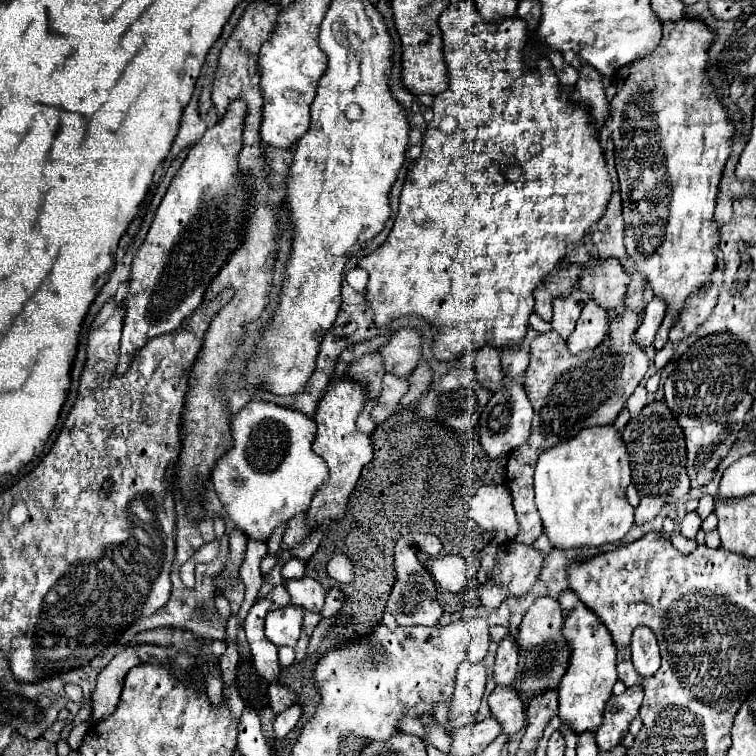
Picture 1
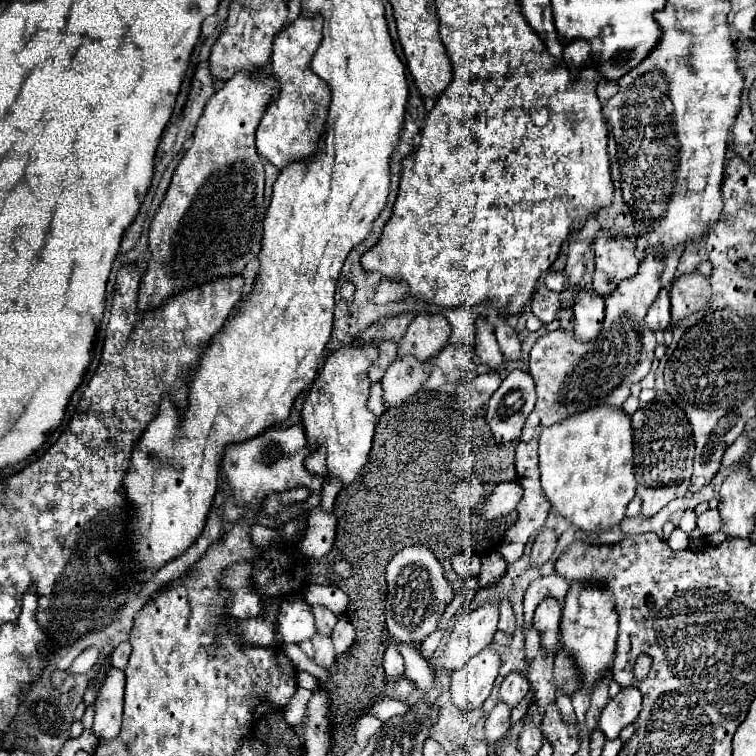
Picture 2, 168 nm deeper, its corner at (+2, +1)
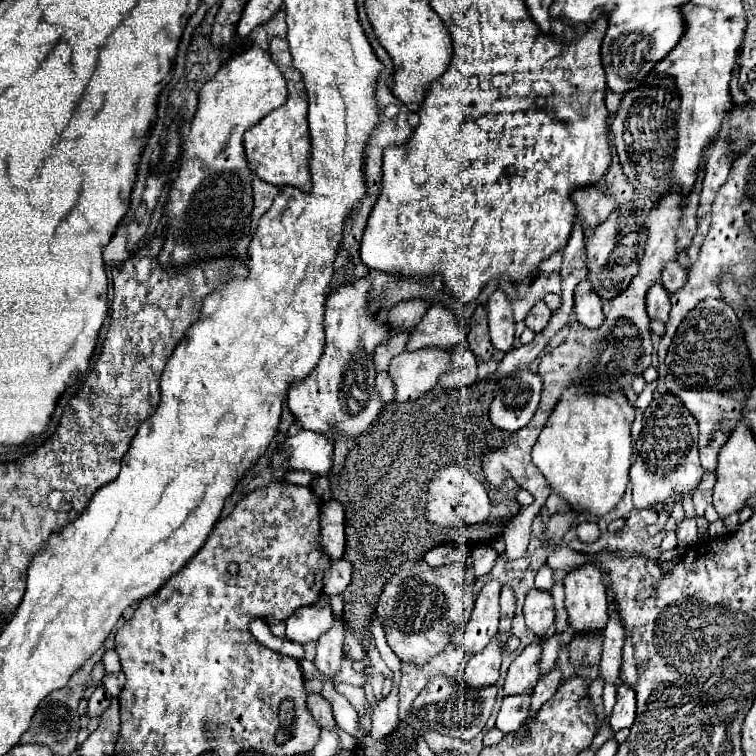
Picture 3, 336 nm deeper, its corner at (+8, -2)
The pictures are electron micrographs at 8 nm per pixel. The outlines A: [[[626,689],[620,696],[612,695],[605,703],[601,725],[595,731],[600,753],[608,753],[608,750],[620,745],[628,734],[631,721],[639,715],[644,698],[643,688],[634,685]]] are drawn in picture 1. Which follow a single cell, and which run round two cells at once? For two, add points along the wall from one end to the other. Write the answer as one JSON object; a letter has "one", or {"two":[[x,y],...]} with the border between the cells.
{"A":"one"}

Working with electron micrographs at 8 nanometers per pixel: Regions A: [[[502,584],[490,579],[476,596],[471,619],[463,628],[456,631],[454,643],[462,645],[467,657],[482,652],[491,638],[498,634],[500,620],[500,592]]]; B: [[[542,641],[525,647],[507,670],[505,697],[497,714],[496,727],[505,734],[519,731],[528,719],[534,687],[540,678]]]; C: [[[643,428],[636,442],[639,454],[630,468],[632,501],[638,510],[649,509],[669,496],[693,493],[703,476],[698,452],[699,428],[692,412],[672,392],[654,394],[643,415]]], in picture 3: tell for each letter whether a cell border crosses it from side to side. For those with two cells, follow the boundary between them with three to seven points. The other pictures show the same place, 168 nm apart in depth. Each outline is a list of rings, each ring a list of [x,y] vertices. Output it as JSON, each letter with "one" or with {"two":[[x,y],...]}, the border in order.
{"A":"one","B":{"two":[[533,687],[519,692],[506,695]]},"C":"one"}

